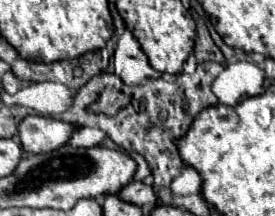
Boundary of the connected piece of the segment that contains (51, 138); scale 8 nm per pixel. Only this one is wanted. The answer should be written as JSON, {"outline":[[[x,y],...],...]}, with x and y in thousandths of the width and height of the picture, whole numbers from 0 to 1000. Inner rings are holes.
{"outline":[[[102,532],[65,579],[65,653],[95,708],[196,699],[247,662],[276,588],[153,532]]]}

